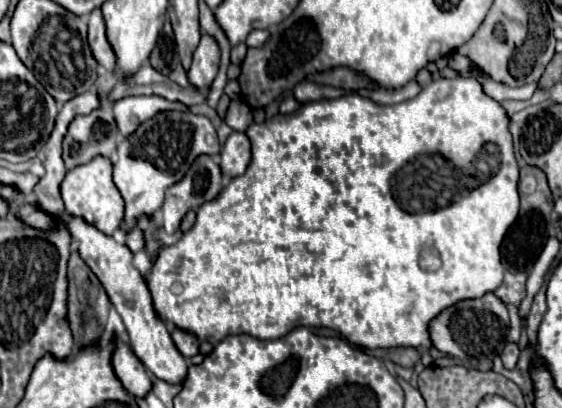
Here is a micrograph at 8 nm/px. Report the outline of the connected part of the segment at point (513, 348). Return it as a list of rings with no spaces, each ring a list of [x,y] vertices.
[[[506,342],[500,358],[502,358],[502,362],[504,362],[506,368],[514,368],[516,362],[518,362],[518,354],[520,354],[518,344],[516,344],[516,342]]]

